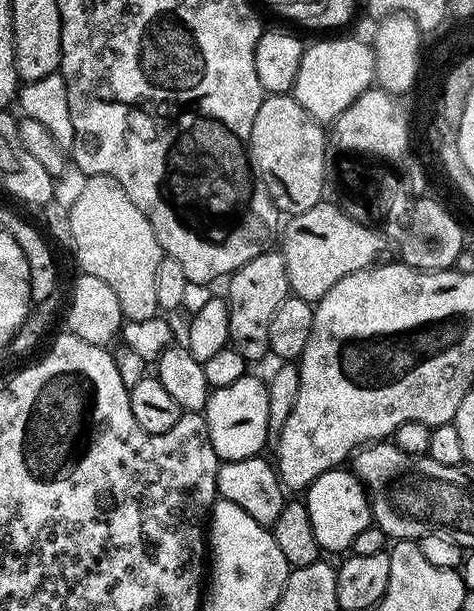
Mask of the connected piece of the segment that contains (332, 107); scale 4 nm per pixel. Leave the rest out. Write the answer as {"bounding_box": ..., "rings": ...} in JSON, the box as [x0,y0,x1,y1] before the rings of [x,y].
{"bounding_box":[291,35,376,123],"rings":[[[332,35],[329,41],[309,44],[302,55],[291,96],[310,116],[321,123],[335,123],[344,111],[376,81],[376,56],[367,40]]]}

